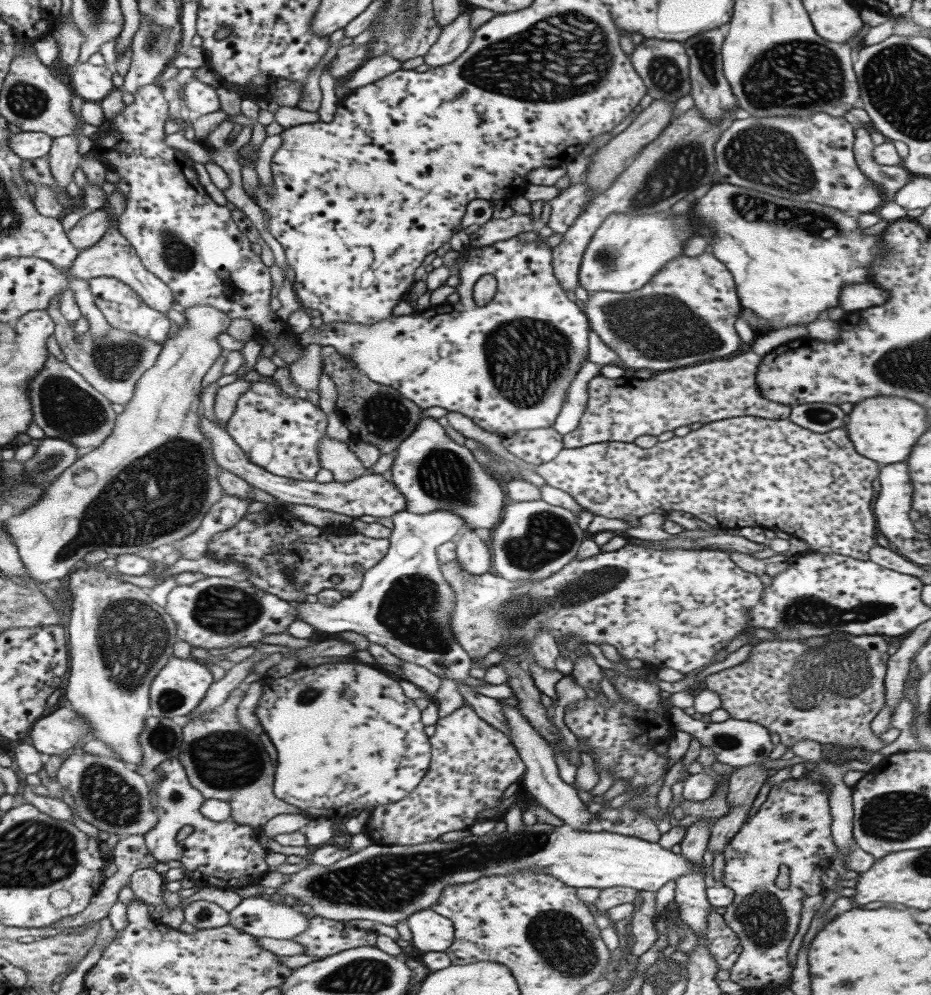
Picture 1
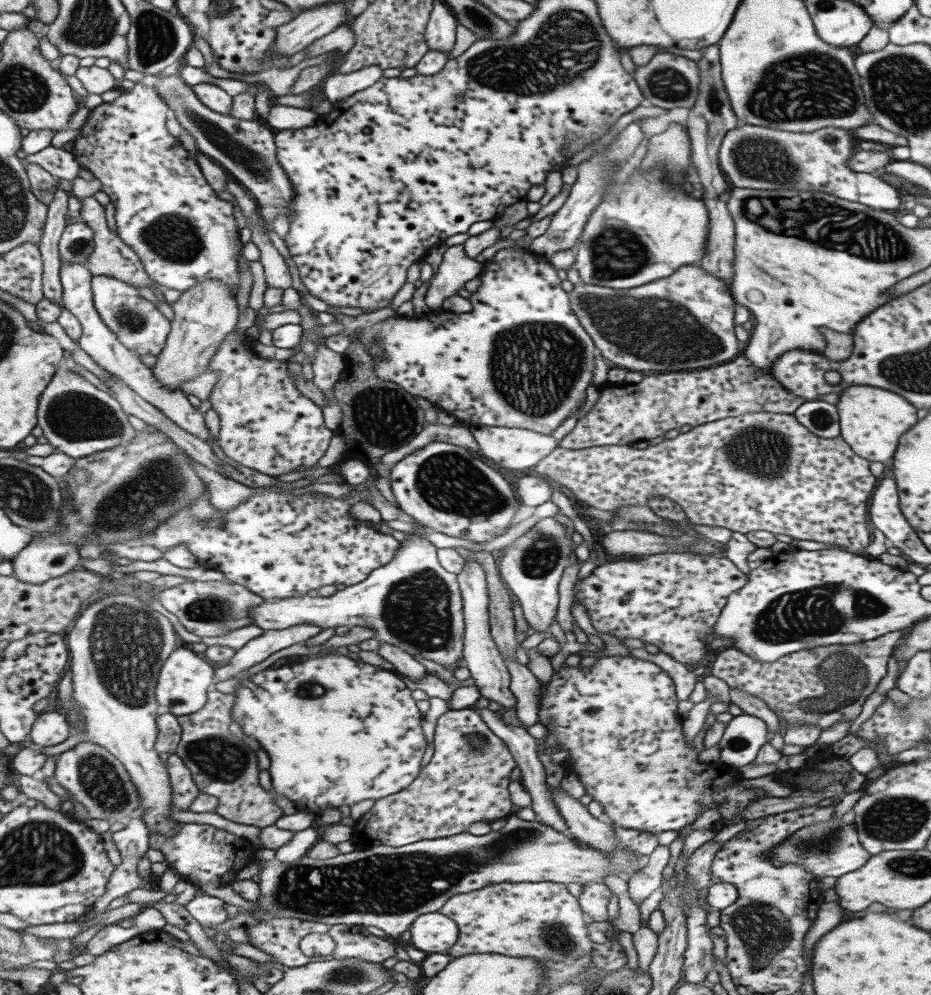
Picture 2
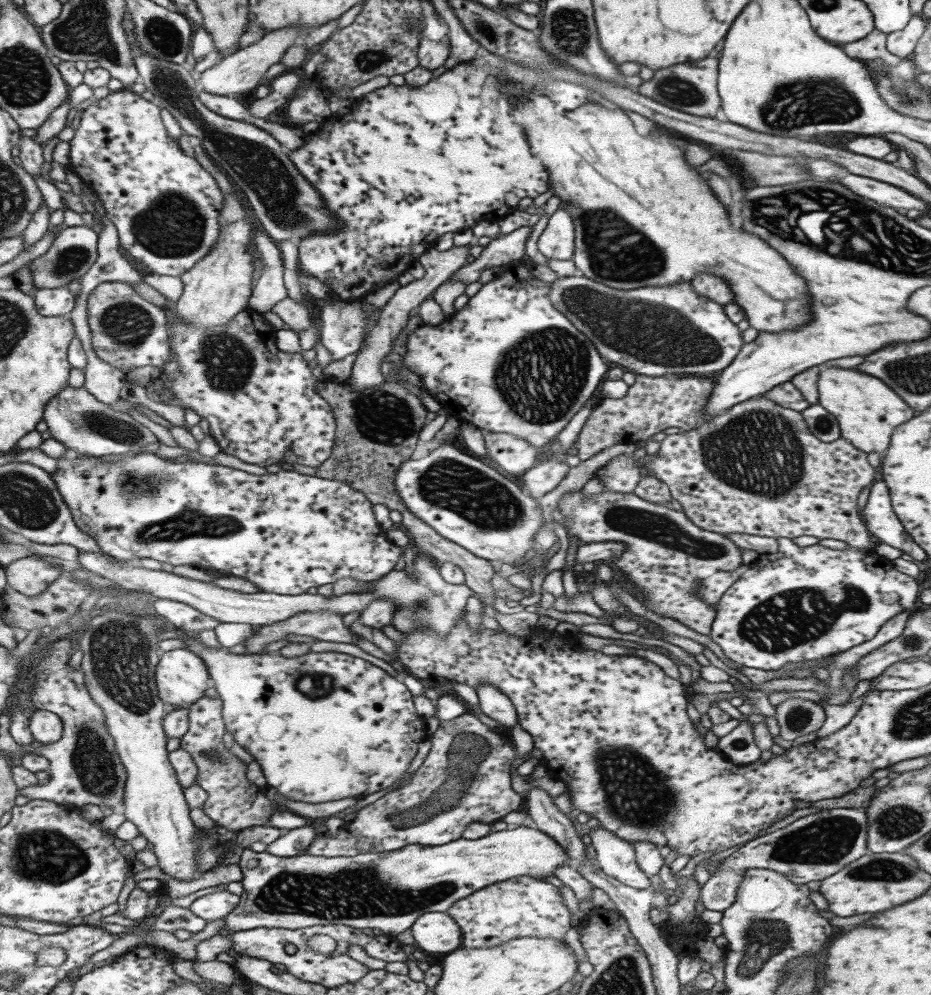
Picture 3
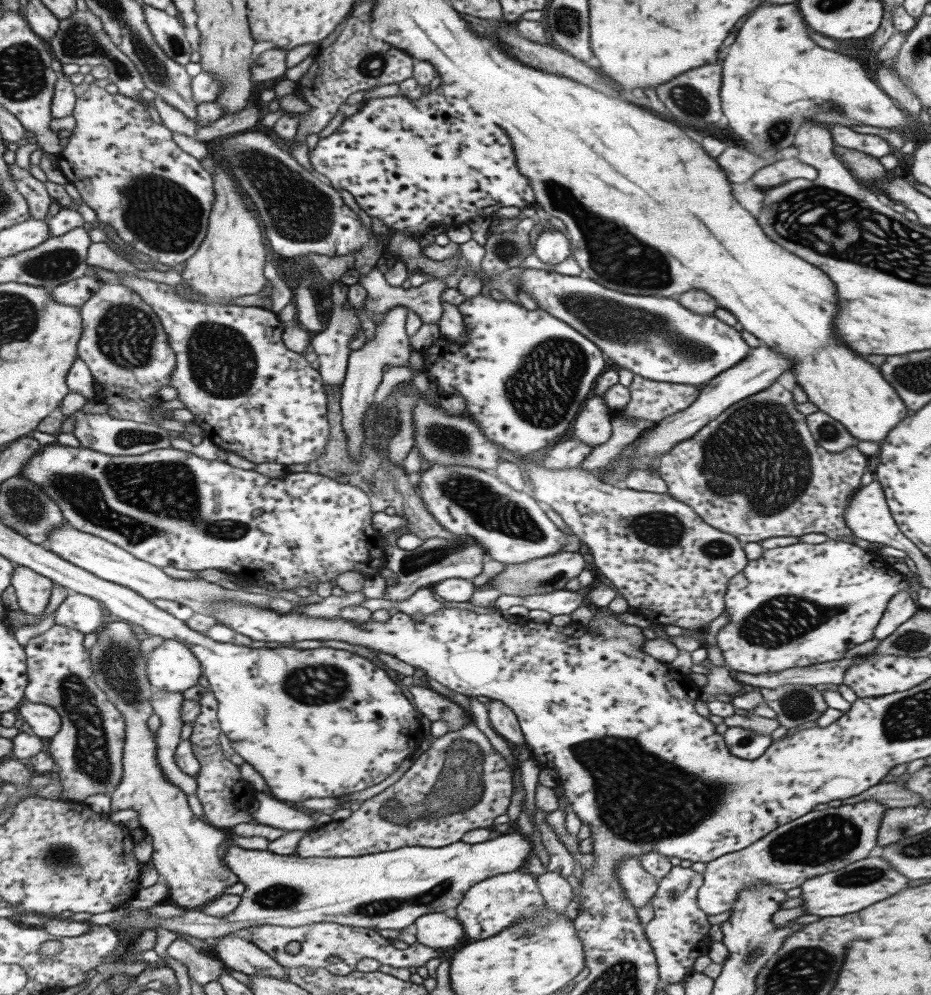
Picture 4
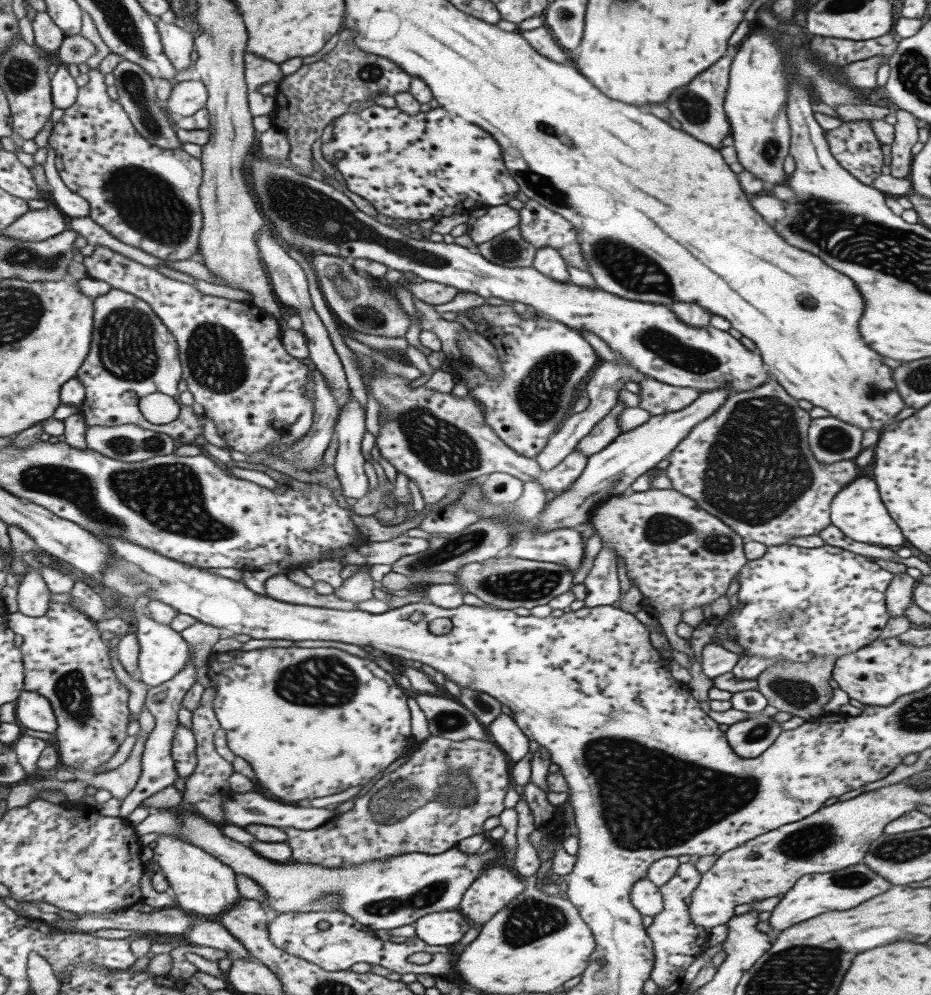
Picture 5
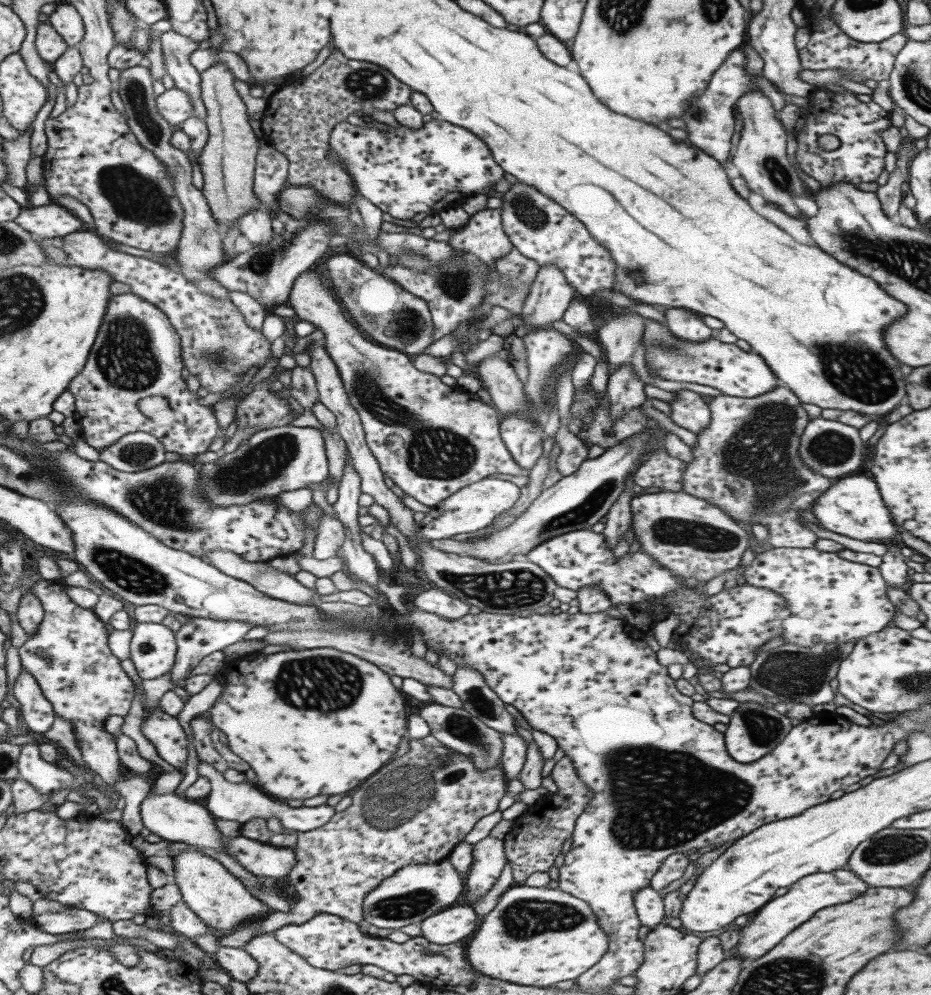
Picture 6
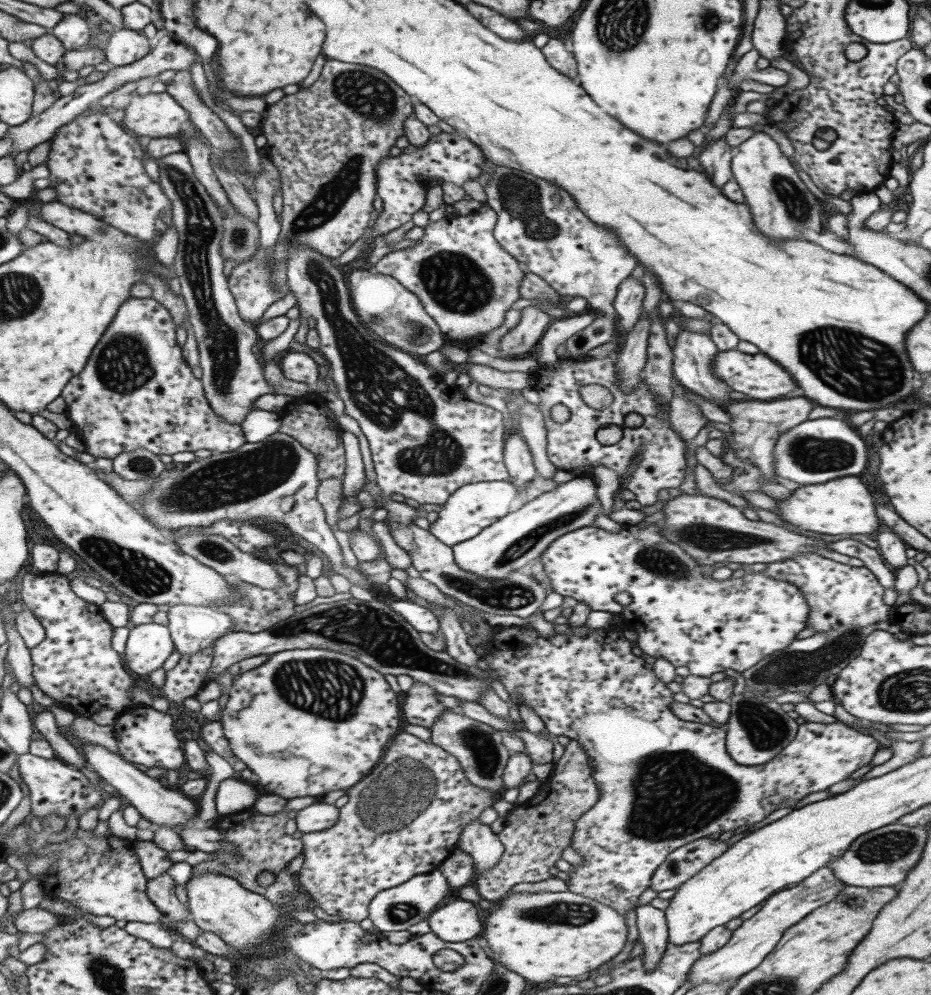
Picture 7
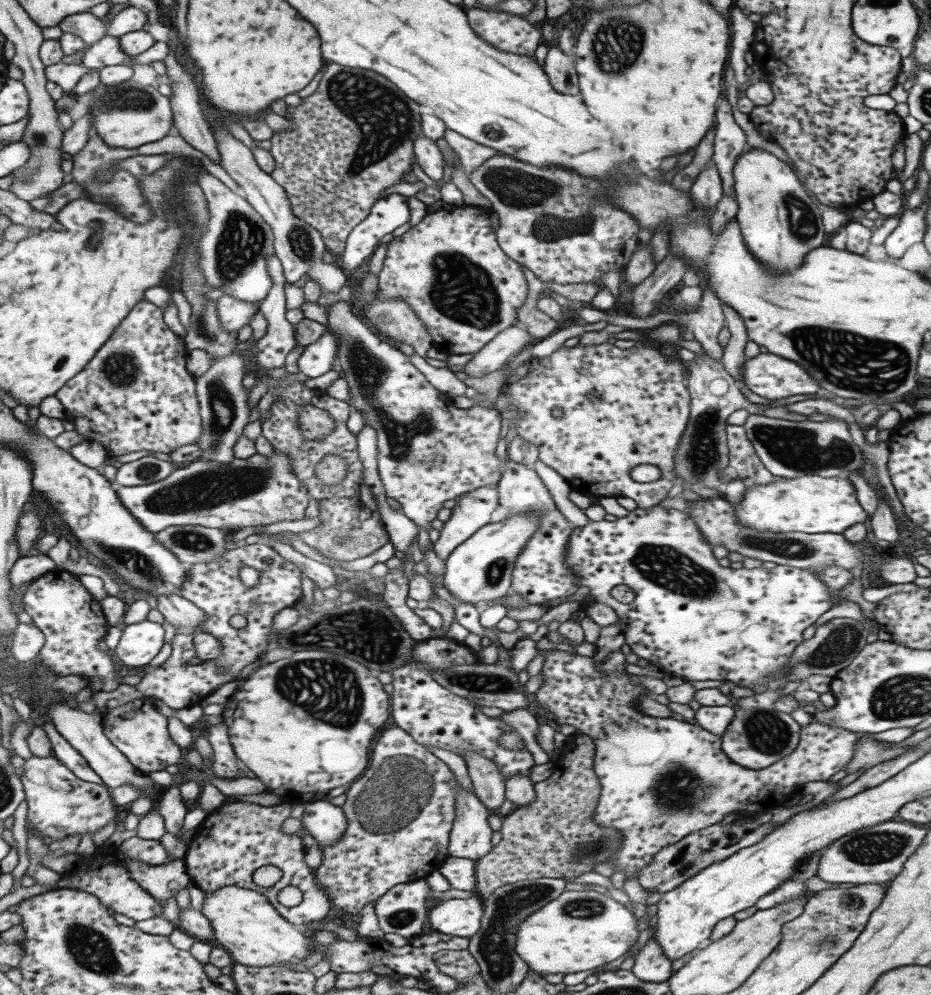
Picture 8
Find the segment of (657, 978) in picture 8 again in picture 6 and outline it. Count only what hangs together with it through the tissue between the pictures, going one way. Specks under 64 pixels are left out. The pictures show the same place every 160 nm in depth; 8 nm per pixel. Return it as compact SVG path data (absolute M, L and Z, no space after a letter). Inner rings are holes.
M650 886L640 888L633 896L633 907L641 926L653 930L661 922L665 912L659 892Z

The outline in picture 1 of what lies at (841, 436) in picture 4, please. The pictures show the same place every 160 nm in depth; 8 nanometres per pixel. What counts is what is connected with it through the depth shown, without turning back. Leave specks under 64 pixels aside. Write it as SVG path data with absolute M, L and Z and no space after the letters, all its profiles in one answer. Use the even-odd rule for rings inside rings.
M825 403L798 404L790 408L788 419L809 432L823 434L835 428L843 428L847 415L838 405Z

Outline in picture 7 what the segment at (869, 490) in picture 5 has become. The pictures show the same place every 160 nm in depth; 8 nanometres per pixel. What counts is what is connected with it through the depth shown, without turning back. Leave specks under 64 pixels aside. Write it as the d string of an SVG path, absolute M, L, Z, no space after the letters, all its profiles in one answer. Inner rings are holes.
M843 476L834 480L829 480L821 484L803 484L791 492L789 497L775 501L777 511L771 512L778 515L779 518L811 532L819 534L873 534L878 532L883 527L879 517L875 516L875 504L873 504L873 496L871 492L861 484L858 476Z

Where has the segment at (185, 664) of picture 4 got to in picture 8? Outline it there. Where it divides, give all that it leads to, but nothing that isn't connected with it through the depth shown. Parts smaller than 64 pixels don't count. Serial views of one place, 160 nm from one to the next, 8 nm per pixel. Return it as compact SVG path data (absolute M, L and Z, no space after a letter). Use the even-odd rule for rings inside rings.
M147 619L121 626L121 636L114 648L115 656L125 666L146 668L163 646L163 628Z

